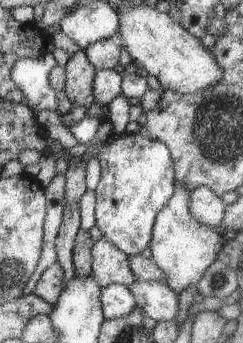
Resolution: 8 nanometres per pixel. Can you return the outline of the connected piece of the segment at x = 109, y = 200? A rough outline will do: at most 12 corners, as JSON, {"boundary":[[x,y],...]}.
{"boundary":[[70,127],[101,166],[95,228],[130,258],[176,192],[164,141]]}

